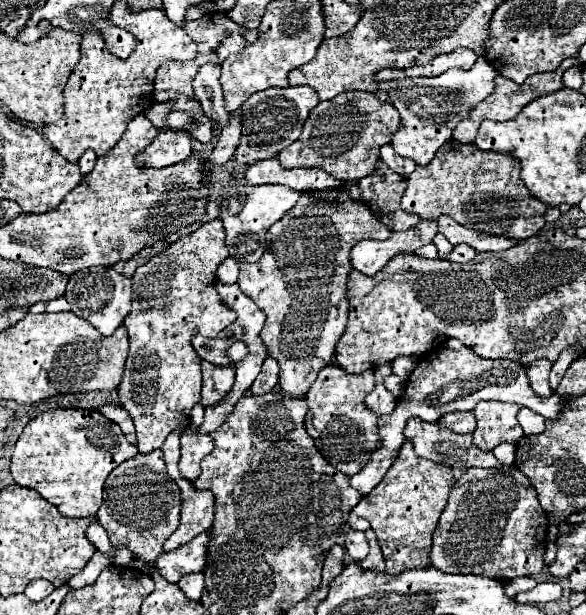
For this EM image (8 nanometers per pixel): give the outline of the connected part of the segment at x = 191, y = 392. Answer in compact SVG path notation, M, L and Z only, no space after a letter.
M215 218L211 222L201 224L195 232L173 242L165 252L149 258L145 264L141 264L135 270L131 278L133 308L123 322L129 332L131 348L129 348L129 356L125 364L125 374L117 390L119 390L121 406L129 412L129 416L135 422L139 452L151 452L155 448L161 448L165 436L171 430L179 430L189 424L189 412L199 402L201 358L193 350L191 340L195 336L215 338L225 326L229 326L235 320L235 314L227 310L227 306L221 302L215 290L217 268L227 256L229 254L225 246L225 230L221 224L221 218Z

